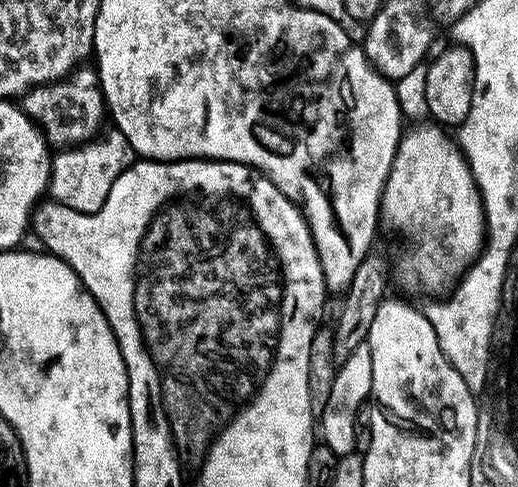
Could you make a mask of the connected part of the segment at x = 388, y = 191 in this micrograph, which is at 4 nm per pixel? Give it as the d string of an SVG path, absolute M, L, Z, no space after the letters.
M415 122L404 131L383 186L383 196L379 199L382 223L387 223L397 235L407 236L411 243L411 248L405 249L399 260L399 276L405 287L431 296L427 298L439 298L454 289L463 273L482 254L488 231L483 195L479 193L463 149L443 132L446 131L434 122Z

